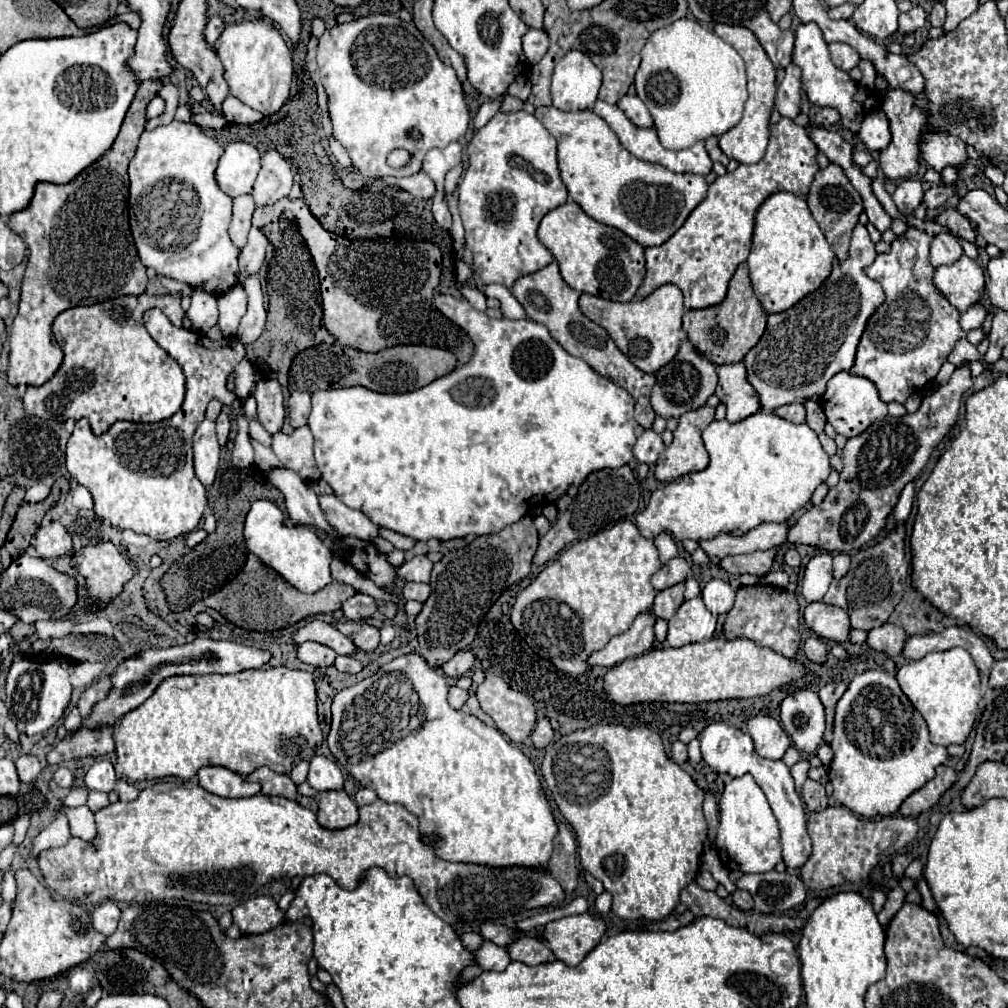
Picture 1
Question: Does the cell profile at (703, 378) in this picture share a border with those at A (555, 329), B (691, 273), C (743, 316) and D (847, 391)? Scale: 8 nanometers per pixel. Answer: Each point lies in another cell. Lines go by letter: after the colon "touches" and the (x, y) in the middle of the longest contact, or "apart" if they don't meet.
A: touches (650, 394)
B: apart
C: touches (701, 353)
D: apart

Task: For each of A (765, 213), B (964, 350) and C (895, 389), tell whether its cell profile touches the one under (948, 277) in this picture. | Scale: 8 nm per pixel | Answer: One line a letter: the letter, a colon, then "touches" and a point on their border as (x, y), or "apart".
A: apart
B: apart
C: touches (942, 294)

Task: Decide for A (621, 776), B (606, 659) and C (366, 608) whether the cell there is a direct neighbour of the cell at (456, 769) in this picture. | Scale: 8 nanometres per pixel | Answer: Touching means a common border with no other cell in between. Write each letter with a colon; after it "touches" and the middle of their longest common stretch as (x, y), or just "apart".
A: touches (539, 774)
B: apart
C: apart

